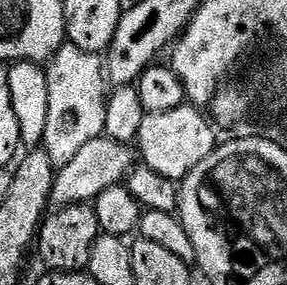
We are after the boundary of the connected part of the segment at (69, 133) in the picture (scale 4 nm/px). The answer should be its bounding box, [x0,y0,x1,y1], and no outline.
[42,42,108,168]

